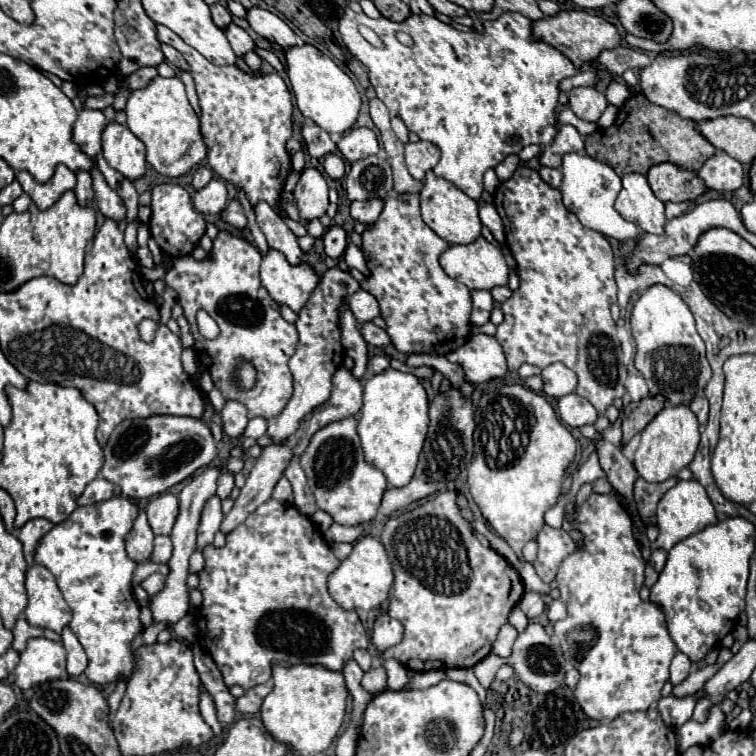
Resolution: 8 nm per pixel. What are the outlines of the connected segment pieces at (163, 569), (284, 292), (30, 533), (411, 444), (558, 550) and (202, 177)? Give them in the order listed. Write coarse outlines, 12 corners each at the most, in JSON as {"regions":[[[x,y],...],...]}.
{"regions":[[[142,562],[134,570],[132,584],[140,584],[150,574],[168,574],[168,564]],[[268,250],[260,282],[276,304],[300,312],[318,284],[308,264]],[[44,518],[28,520],[18,530],[28,566],[42,536],[54,528]],[[414,374],[364,384],[358,420],[368,464],[406,486],[428,430]],[[544,526],[534,568],[550,584],[558,566],[576,550],[564,532]],[[208,166],[194,170],[192,186],[204,188],[212,178]]]}

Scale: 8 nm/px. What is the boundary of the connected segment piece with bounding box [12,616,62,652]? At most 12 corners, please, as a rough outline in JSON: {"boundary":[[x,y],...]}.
{"boundary":[[24,616],[18,618],[12,634],[12,648],[24,652],[30,638],[50,638],[60,642],[60,634],[30,626]]}

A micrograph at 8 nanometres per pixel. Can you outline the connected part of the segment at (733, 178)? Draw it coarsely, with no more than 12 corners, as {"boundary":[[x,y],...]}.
{"boundary":[[724,150],[698,176],[710,190],[738,190],[744,168]]}

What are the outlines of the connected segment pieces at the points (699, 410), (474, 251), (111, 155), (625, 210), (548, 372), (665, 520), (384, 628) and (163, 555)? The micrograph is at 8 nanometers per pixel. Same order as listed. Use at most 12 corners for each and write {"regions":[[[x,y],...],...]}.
{"regions":[[[694,398],[690,410],[696,414],[702,430],[708,420],[708,400]],[[484,238],[450,246],[440,264],[470,290],[508,284],[504,254]],[[120,124],[102,134],[102,154],[128,180],[146,172],[144,144]],[[642,174],[622,178],[616,210],[650,234],[664,232],[664,202]],[[562,362],[540,376],[546,396],[562,398],[576,388],[576,374]],[[680,480],[658,504],[660,536],[669,551],[716,524],[716,510],[696,480]],[[380,614],[372,644],[384,652],[402,640],[404,626]],[[156,536],[154,562],[168,562],[172,542],[168,536]]]}

